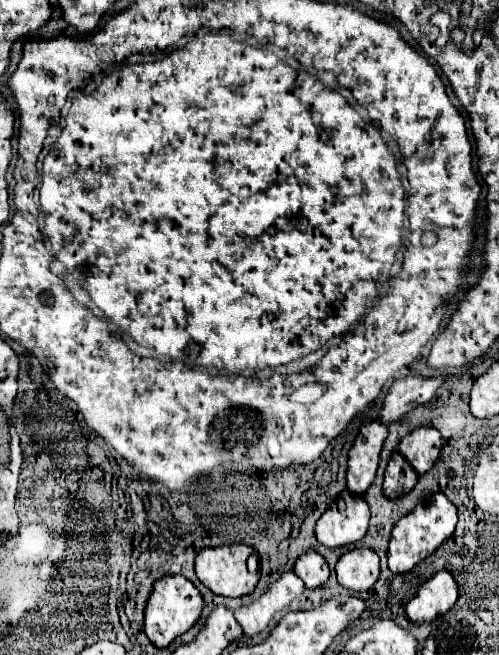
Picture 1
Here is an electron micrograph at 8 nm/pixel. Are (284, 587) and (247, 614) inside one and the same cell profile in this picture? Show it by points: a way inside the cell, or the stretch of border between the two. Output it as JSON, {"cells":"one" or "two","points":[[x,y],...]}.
{"cells":"one","points":[[270,607]]}

